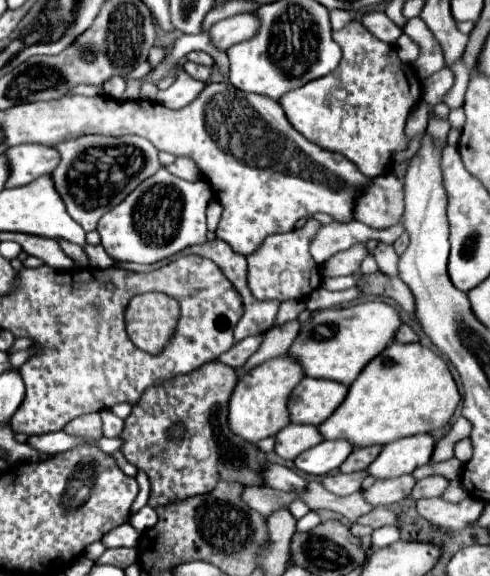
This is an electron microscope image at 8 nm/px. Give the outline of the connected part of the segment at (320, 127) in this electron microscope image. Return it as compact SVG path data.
M351 20L343 30L333 32L333 40L335 40L335 42L341 46L341 50L343 50L343 58L341 58L341 62L339 62L337 70L333 70L333 74L327 74L327 76L315 78L313 82L307 82L305 86L301 86L301 88L297 88L297 90L291 90L289 94L285 94L285 96L281 98L281 106L283 106L283 110L285 110L285 114L287 114L289 122L291 122L291 126L293 126L295 130L299 130L309 142L313 142L313 144L317 144L317 146L321 146L321 148L325 148L325 150L339 152L339 154L347 156L347 158L349 158L349 160L351 160L351 162L353 162L353 164L355 164L365 176L369 176L369 178L377 178L377 176L389 172L389 168L391 168L391 164L393 164L393 154L395 154L395 152L407 150L405 122L407 122L409 112L411 112L413 106L417 104L417 100L421 100L421 82L419 82L419 88L417 88L417 72L415 72L415 68L413 68L411 64L409 64L409 68L405 68L405 64L403 64L403 62L399 60L399 56L397 56L395 46L377 40L377 38L375 38L371 32L367 32L357 20Z

